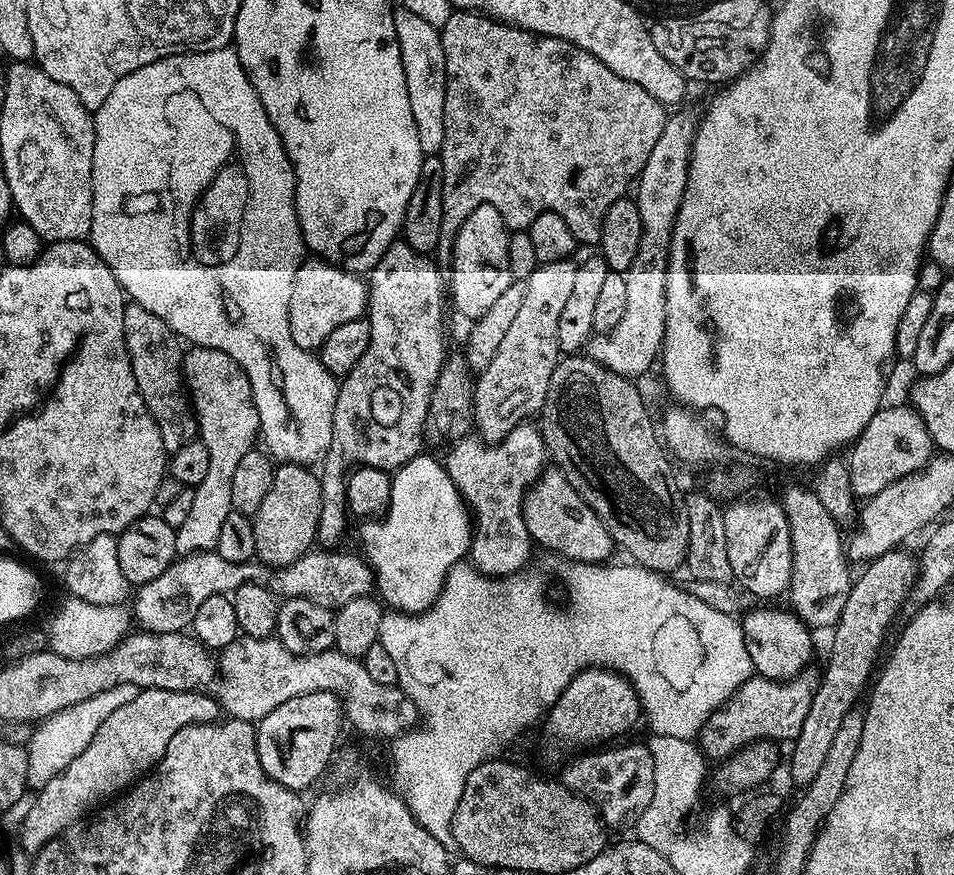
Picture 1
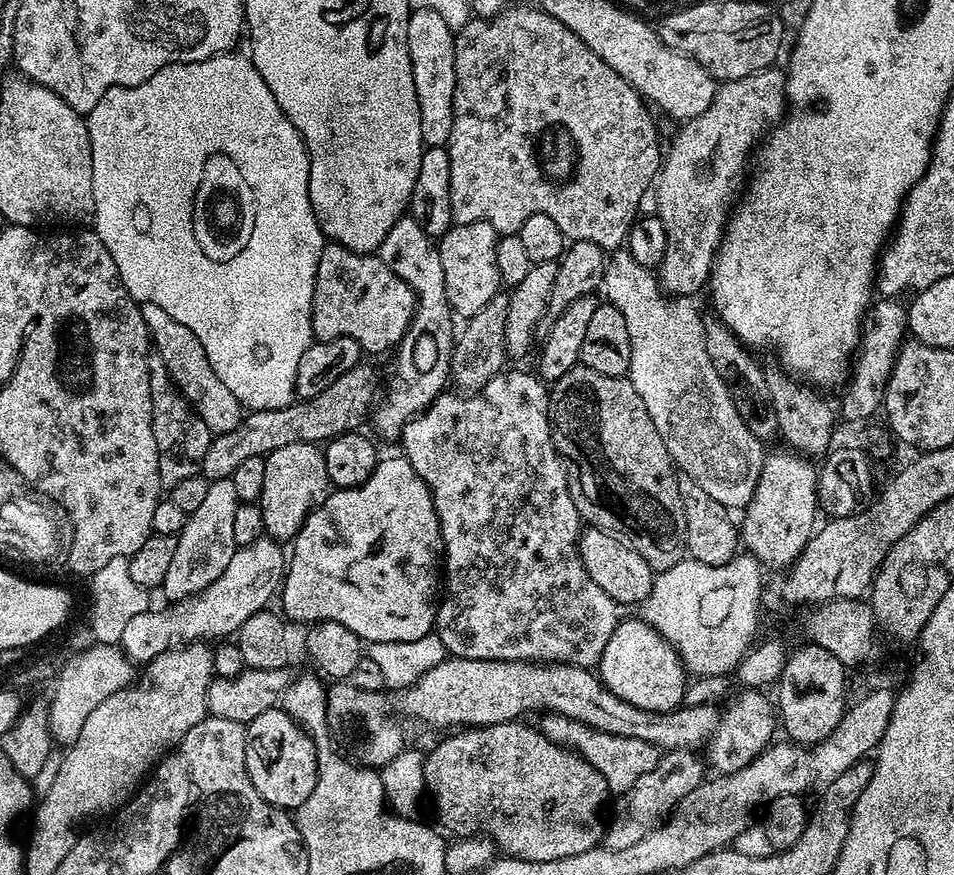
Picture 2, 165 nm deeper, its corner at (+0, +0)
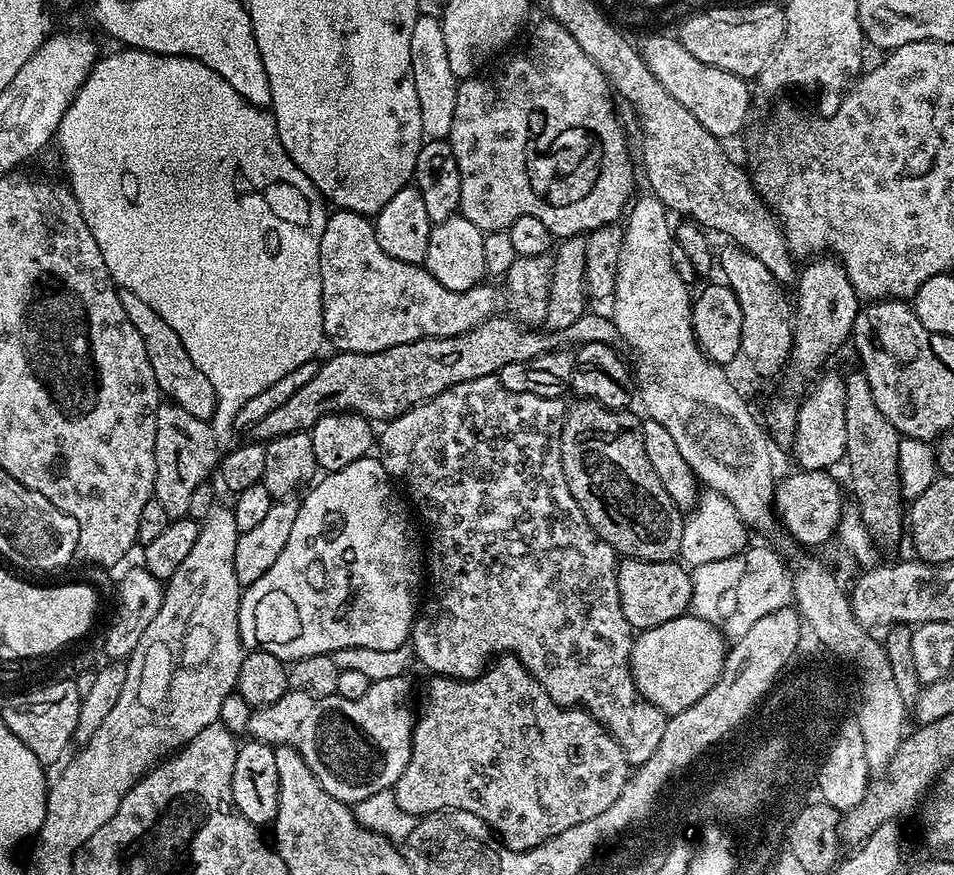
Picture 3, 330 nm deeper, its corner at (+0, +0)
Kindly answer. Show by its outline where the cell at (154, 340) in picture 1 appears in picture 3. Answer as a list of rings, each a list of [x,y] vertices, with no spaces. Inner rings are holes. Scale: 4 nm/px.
[[[161,402],[156,411],[156,477],[154,478],[154,499],[162,504],[169,518],[187,517],[190,510],[190,494],[194,494],[199,484],[205,483],[208,476],[217,471],[218,434],[211,423],[194,418],[182,406],[171,402]]]

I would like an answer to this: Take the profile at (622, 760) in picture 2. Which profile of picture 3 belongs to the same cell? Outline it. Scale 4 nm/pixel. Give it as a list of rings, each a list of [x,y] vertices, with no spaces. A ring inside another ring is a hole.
[[[499,375],[483,376],[470,382],[462,382],[458,386],[450,386],[442,394],[425,400],[409,412],[401,412],[399,416],[383,425],[384,433],[381,436],[379,433],[378,436],[378,458],[393,481],[400,483],[401,480],[408,487],[408,492],[412,495],[413,502],[420,507],[420,516],[428,527],[426,576],[427,579],[428,576],[432,579],[432,593],[425,604],[423,601],[416,621],[412,624],[410,647],[415,659],[419,663],[421,660],[429,668],[429,673],[451,676],[454,680],[473,680],[489,667],[493,658],[501,654],[517,656],[525,670],[544,687],[546,694],[550,694],[554,703],[562,705],[563,708],[583,708],[614,737],[618,746],[622,746],[622,754],[626,754],[629,765],[639,766],[646,762],[646,758],[654,755],[654,750],[658,750],[668,716],[640,693],[632,677],[634,629],[626,622],[622,602],[618,598],[618,553],[593,530],[590,522],[586,522],[574,494],[570,494],[570,486],[564,477],[560,457],[560,439],[566,415],[564,402],[563,399],[554,396],[506,390]]]

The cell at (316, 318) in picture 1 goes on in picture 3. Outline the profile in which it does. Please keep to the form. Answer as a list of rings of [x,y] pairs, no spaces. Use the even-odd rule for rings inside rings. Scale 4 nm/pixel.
[[[336,210],[329,215],[326,222],[326,230],[322,230],[320,273],[322,274],[322,322],[324,323],[324,335],[327,343],[329,345],[333,344],[333,349],[336,352],[381,352],[382,350],[390,350],[394,346],[409,344],[415,340],[427,340],[430,336],[457,336],[463,332],[474,330],[474,326],[486,322],[497,311],[496,292],[488,285],[488,282],[478,283],[470,290],[462,290],[461,292],[458,290],[446,290],[446,286],[442,286],[442,282],[438,282],[430,275],[427,268],[419,264],[403,264],[394,258],[390,258],[390,254],[386,254],[382,250],[382,246],[378,246],[378,238],[376,237],[373,221],[357,212]]]

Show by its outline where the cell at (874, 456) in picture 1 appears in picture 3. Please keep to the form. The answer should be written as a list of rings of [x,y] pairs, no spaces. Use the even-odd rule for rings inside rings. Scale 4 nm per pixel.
[[[796,470],[793,476],[777,483],[774,488],[774,512],[784,528],[800,544],[824,544],[833,539],[840,527],[840,518],[846,511],[840,488],[831,471],[806,472]]]

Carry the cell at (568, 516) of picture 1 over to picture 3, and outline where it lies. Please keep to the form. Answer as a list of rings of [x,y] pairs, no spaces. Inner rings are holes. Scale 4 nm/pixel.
[[[621,559],[616,565],[616,585],[624,617],[634,630],[662,626],[662,622],[670,622],[670,618],[685,615],[692,603],[692,578],[689,569],[676,560],[646,562]]]

